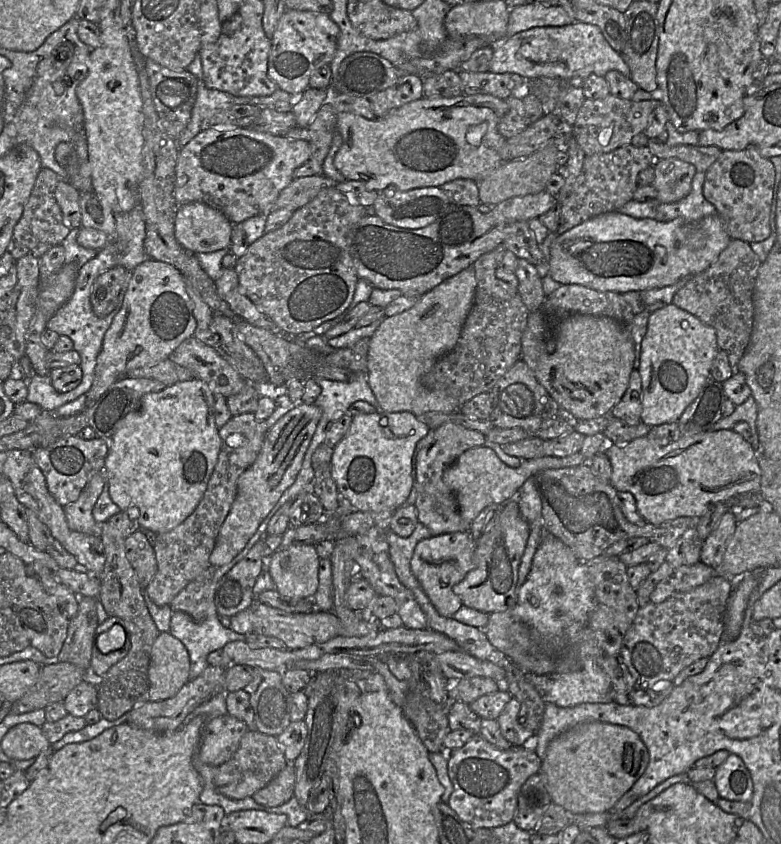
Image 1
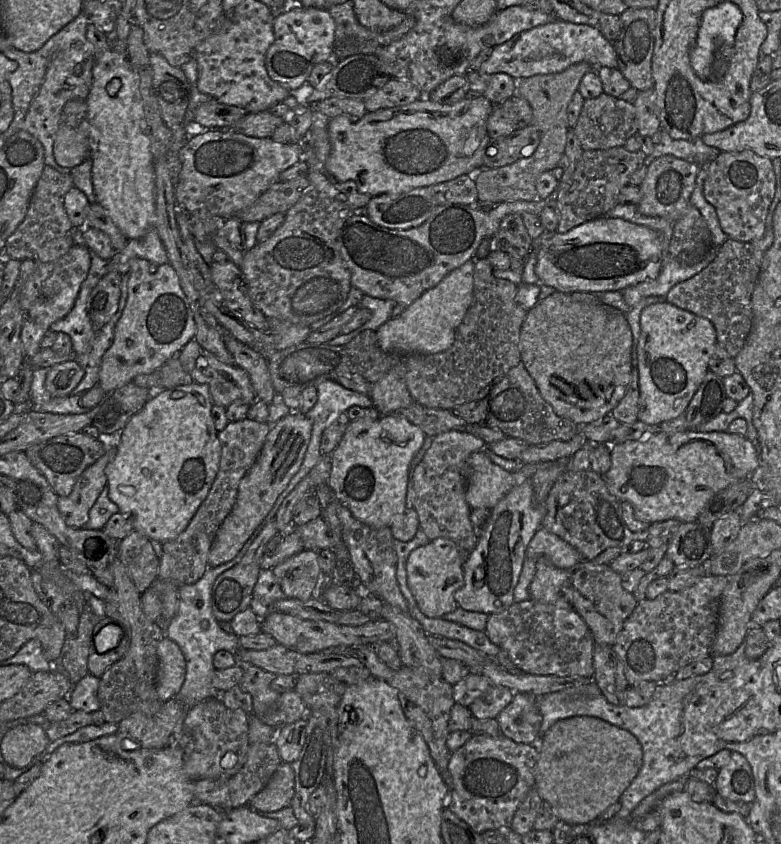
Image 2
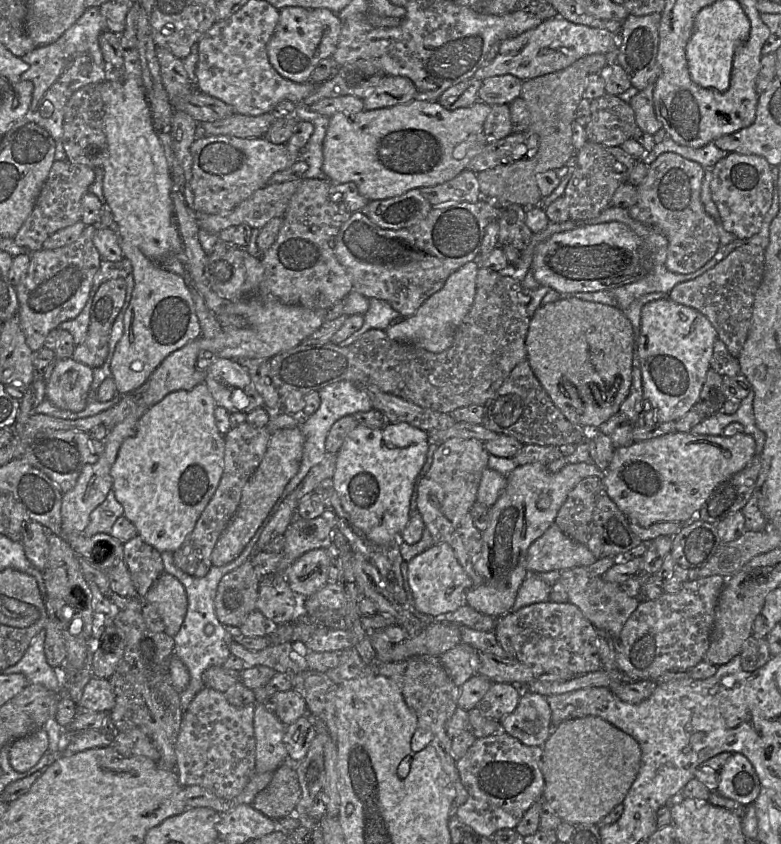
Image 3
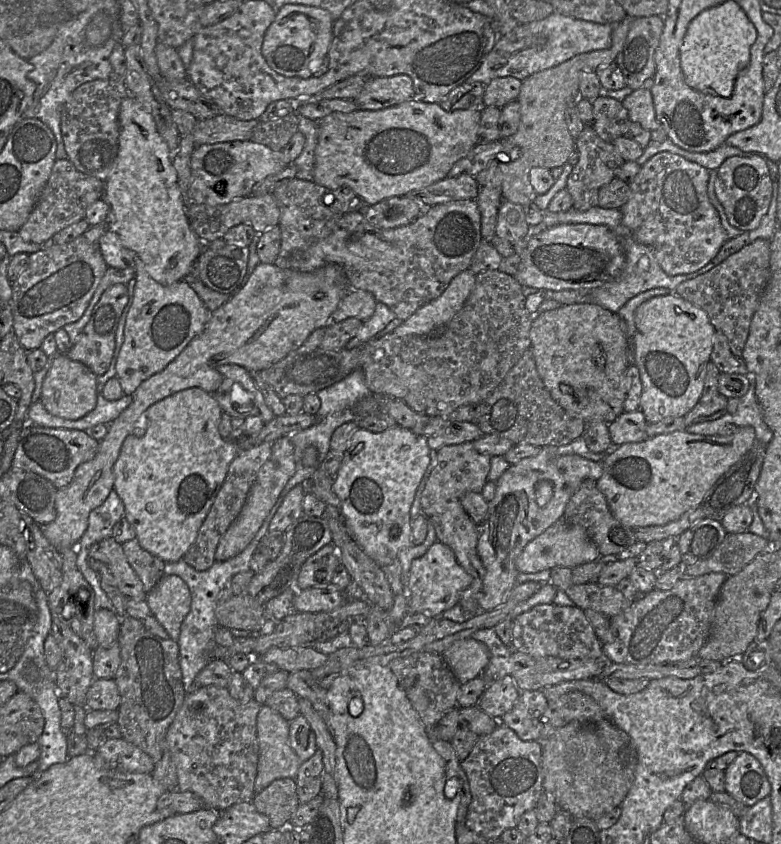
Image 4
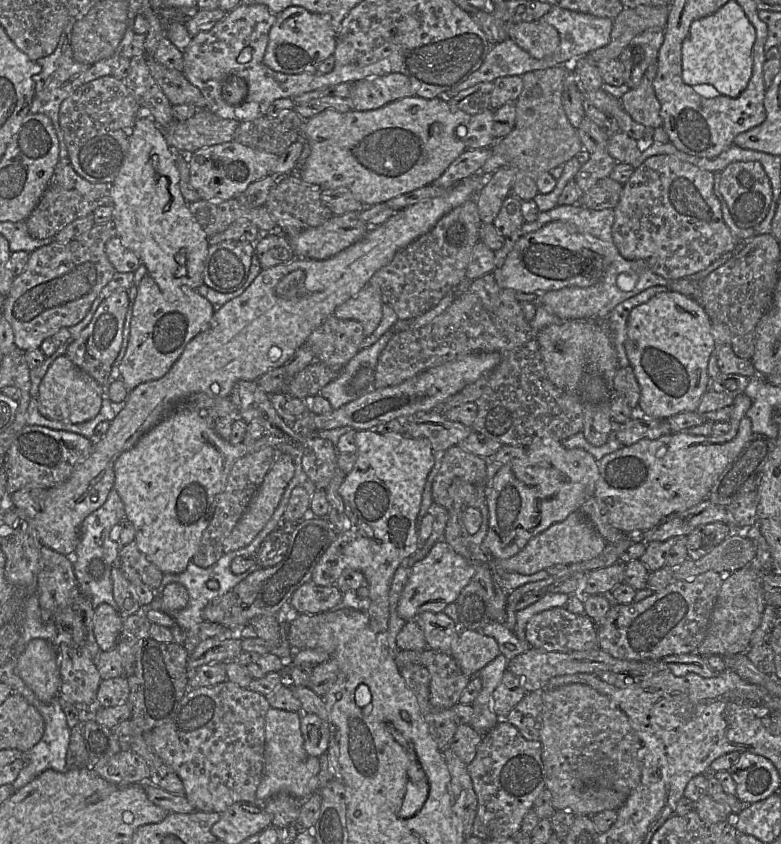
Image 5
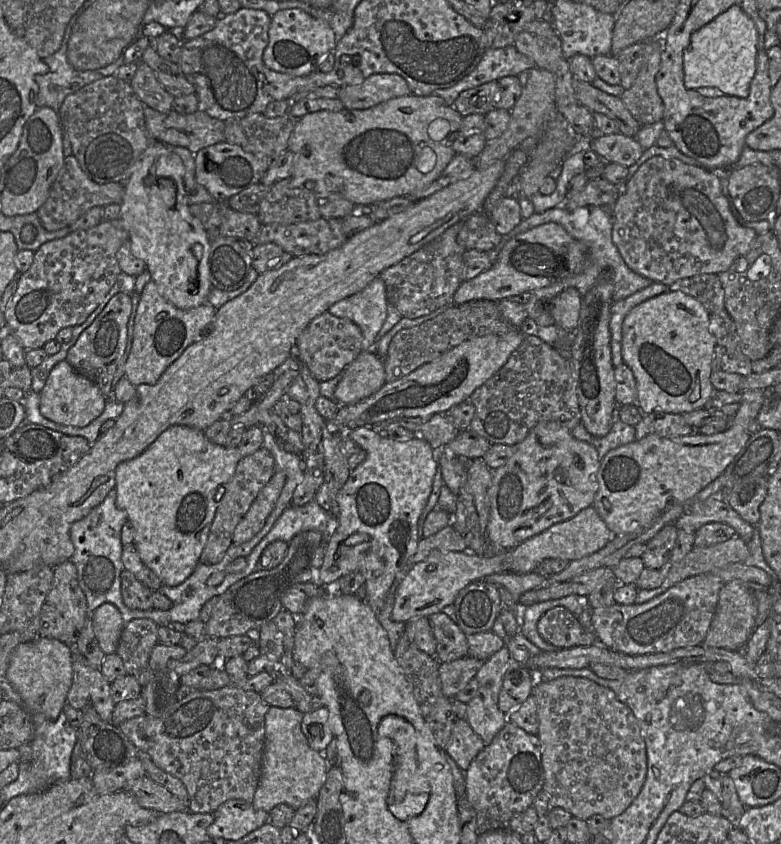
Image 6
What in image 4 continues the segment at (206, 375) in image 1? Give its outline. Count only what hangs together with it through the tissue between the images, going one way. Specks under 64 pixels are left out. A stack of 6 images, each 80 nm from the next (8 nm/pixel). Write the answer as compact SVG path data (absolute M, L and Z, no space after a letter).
M236 364L221 365L218 370L223 380L213 396L223 412L244 420L255 415L265 423L275 417L248 370Z

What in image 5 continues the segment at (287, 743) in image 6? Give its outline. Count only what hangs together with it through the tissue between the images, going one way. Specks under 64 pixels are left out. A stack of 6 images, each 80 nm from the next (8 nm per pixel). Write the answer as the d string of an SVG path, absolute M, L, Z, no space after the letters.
M270 707L265 714L264 765L262 777L256 791L256 801L264 803L278 793L288 793L304 800L319 792L318 757L309 755L304 749L304 739L300 730L302 712L293 712Z

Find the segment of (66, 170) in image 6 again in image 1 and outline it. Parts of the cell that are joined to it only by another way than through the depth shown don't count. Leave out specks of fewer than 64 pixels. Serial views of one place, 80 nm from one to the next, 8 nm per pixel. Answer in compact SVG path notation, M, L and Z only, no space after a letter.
M41 168L39 171L29 200L7 246L7 251L15 260L26 255L40 258L49 249L61 244L71 231L64 223L61 208L55 198L55 190L60 180L60 177L49 168Z

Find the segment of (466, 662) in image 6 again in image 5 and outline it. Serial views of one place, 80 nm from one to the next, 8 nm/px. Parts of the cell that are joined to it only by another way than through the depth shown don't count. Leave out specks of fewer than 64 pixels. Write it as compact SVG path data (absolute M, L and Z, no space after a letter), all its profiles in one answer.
M426 648L424 650L398 650L395 655L398 669L410 663L425 666L430 673L429 700L437 709L450 709L471 678L466 676L450 653Z

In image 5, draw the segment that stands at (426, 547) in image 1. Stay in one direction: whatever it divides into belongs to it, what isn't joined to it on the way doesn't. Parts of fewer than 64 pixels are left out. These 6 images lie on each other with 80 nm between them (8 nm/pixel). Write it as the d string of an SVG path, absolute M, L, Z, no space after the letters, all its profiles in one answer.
M436 542L424 558L412 565L398 602L398 615L409 621L425 611L443 612L447 605L456 603L461 591L474 575L475 567L471 562L456 553L447 542Z

